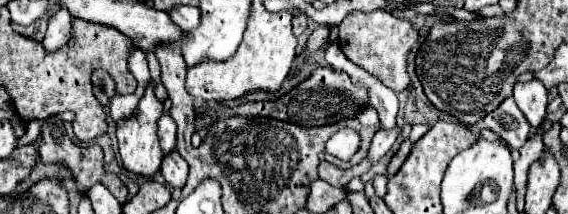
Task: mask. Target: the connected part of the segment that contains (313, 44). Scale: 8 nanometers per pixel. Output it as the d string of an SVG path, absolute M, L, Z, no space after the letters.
M317 26L315 30L313 30L313 34L311 34L311 38L307 40L307 46L305 46L305 50L309 50L309 52L317 52L319 48L323 48L327 42L329 42L329 26Z

